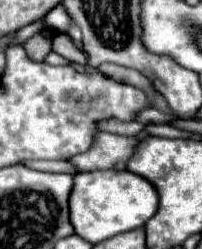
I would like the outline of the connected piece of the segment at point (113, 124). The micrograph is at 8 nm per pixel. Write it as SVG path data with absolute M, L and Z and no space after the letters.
M102 121L100 123L102 131L110 131L110 133L118 133L118 135L138 135L140 131L144 131L144 125L134 121L134 123L120 123L120 121Z

